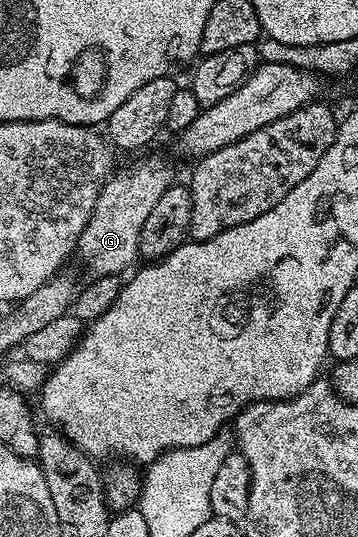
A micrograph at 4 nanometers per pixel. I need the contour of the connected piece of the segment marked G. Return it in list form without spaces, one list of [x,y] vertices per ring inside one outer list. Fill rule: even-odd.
[[[141,162],[138,166],[131,166],[127,170],[118,169],[116,173],[110,177],[106,182],[105,187],[99,192],[99,200],[95,204],[95,208],[91,212],[91,220],[87,220],[87,228],[83,228],[83,232],[77,241],[77,249],[75,251],[76,257],[81,257],[81,262],[90,270],[90,275],[93,276],[107,276],[108,274],[116,274],[118,276],[124,275],[124,270],[132,264],[133,261],[138,261],[139,258],[139,232],[143,232],[143,223],[147,221],[147,216],[155,208],[155,203],[161,199],[163,192],[167,192],[169,186],[174,185],[175,178],[173,178],[173,170],[169,166],[160,166],[157,162]]]

